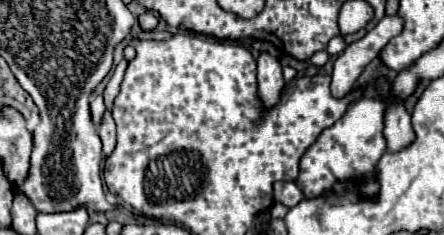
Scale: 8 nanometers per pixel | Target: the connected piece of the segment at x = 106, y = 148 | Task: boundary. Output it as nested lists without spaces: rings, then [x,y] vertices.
[[[110,113],[104,115],[104,121],[98,129],[98,135],[100,135],[100,141],[102,141],[102,153],[108,157],[116,147],[116,127],[114,127],[114,119],[112,119]]]

